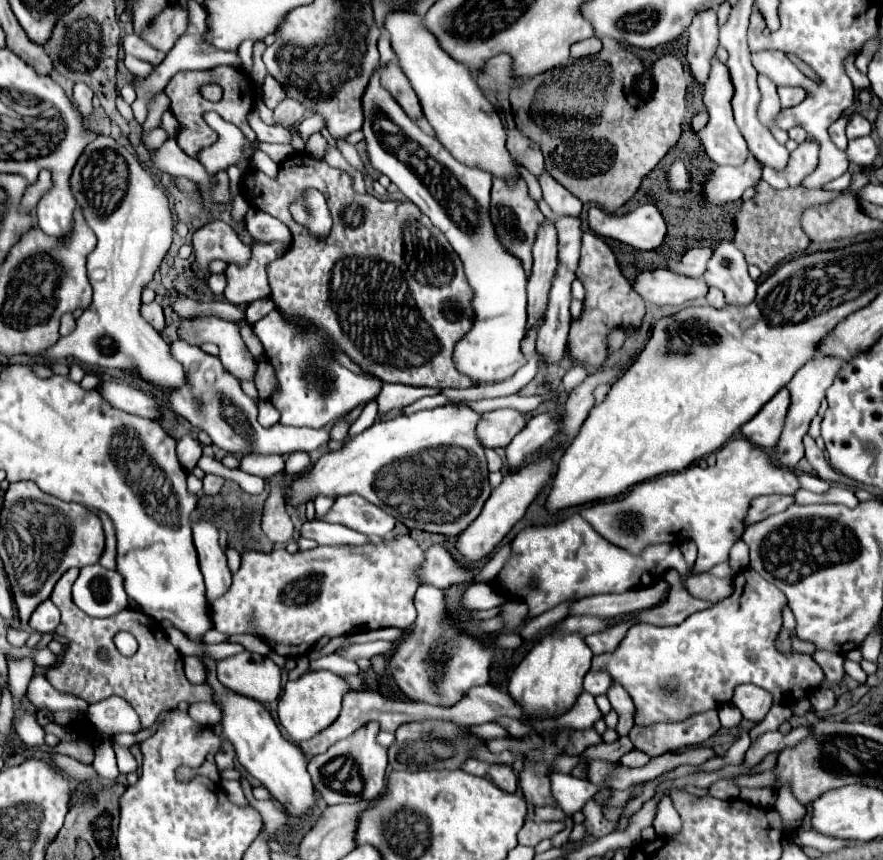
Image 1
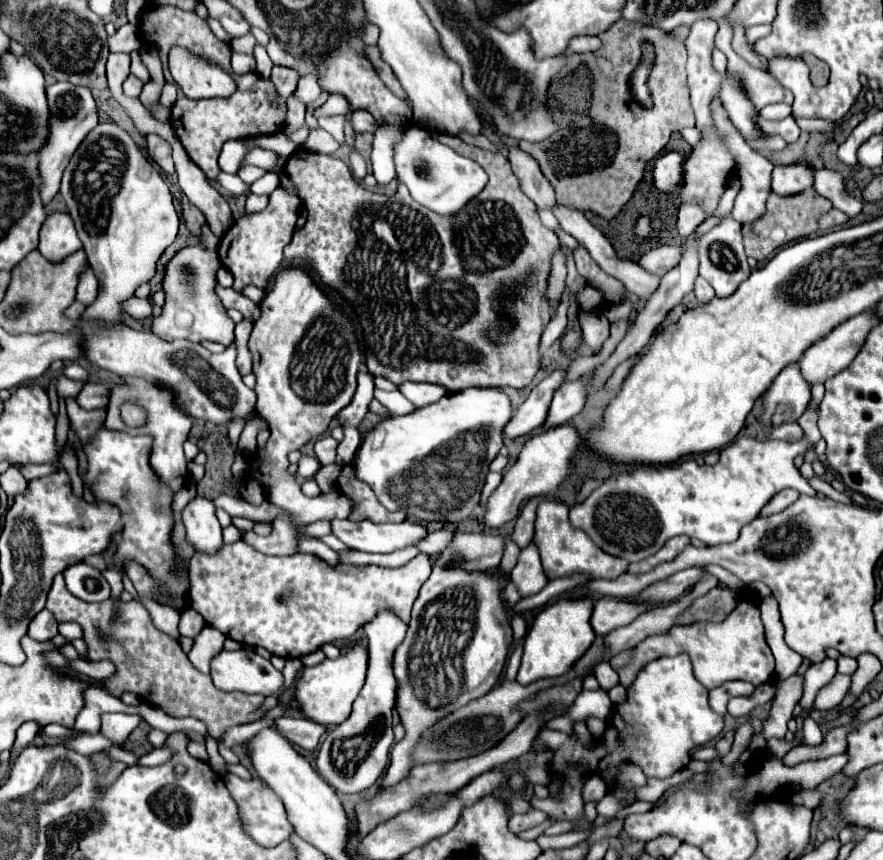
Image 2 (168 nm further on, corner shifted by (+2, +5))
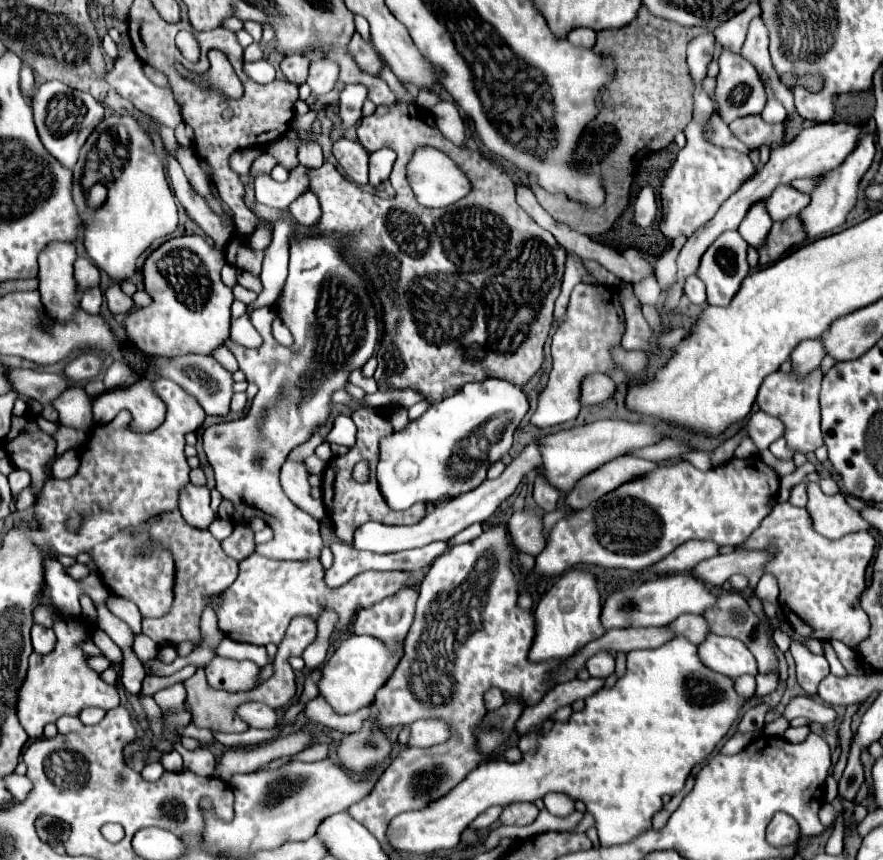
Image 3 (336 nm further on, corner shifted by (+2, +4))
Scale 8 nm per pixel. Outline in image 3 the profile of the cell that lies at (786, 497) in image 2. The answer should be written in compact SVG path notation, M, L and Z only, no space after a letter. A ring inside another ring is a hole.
M805 481L791 489L789 501L791 501L795 507L805 507L805 505L807 505L807 483L805 483Z

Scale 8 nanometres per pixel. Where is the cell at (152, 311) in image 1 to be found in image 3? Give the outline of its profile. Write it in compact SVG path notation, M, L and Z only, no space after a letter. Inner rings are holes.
M119 283L111 285L111 287L105 291L105 297L107 297L107 305L109 305L109 311L111 311L111 313L129 313L129 311L133 309L131 297L121 291Z

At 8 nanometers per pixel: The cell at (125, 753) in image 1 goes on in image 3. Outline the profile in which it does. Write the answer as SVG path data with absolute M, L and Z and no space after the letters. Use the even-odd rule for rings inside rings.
M85 707L79 713L79 719L83 725L97 725L105 717L105 711L99 707Z

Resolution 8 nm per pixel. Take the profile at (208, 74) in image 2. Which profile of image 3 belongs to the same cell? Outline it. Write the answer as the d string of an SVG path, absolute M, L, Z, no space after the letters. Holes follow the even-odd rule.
M211 49L209 51L209 61L211 61L211 69L207 71L205 75L205 81L215 87L215 89L221 89L225 95L231 95L231 97L239 97L243 95L243 87L241 87L241 81L239 77L235 75L231 63L227 61L227 57L217 51L217 49Z

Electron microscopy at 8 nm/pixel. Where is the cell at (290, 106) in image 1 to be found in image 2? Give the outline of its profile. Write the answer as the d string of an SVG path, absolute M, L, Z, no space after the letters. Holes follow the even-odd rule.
M309 74L307 78L301 78L297 90L293 92L293 96L295 96L297 100L301 100L303 104L307 104L307 106L309 106L311 102L315 102L315 100L319 98L319 94L321 94L321 90L319 90L319 84L315 82L315 76L313 76L313 74Z

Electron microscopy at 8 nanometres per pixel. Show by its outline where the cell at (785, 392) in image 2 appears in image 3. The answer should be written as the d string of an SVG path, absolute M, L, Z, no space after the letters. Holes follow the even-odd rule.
M805 339L799 343L799 347L791 355L793 371L811 371L811 367L819 367L821 359L825 357L823 339Z

